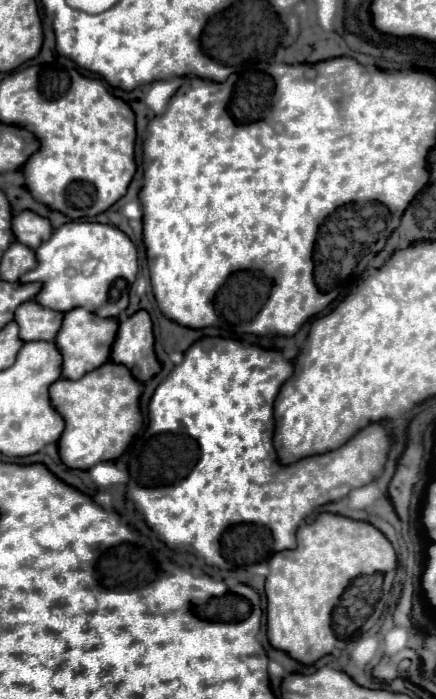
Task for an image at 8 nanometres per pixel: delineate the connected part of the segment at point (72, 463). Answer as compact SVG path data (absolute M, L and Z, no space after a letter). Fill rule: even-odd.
M106 362L80 380L56 380L50 386L50 398L54 408L66 420L66 430L58 440L62 462L68 468L88 470L98 462L120 458L144 424L140 396L140 382L128 372L128 368L116 362Z

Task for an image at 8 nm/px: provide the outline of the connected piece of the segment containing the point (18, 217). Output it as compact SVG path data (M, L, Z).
M22 210L14 214L12 220L12 230L18 242L30 246L30 248L38 248L42 242L50 240L52 236L52 224L48 218L32 212L32 210Z

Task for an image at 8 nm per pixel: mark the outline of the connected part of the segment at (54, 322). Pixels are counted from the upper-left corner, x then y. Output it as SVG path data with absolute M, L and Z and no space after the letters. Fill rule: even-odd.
M36 300L24 302L16 310L16 322L20 326L20 338L24 342L54 340L56 332L60 332L62 320L64 320L64 312L46 308Z

